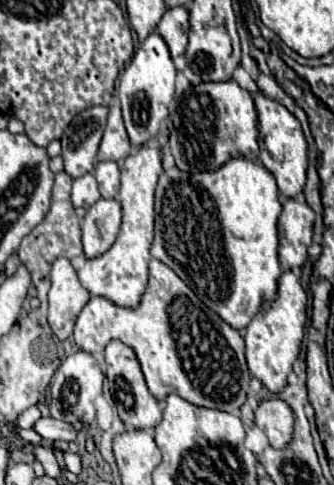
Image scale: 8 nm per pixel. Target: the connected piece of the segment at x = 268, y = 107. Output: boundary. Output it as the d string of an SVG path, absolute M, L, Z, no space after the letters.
M257 93L253 99L259 113L259 147L261 147L259 159L263 167L273 173L279 193L287 199L293 199L303 191L307 171L307 141L303 137L301 125L285 107L277 105L263 93Z

